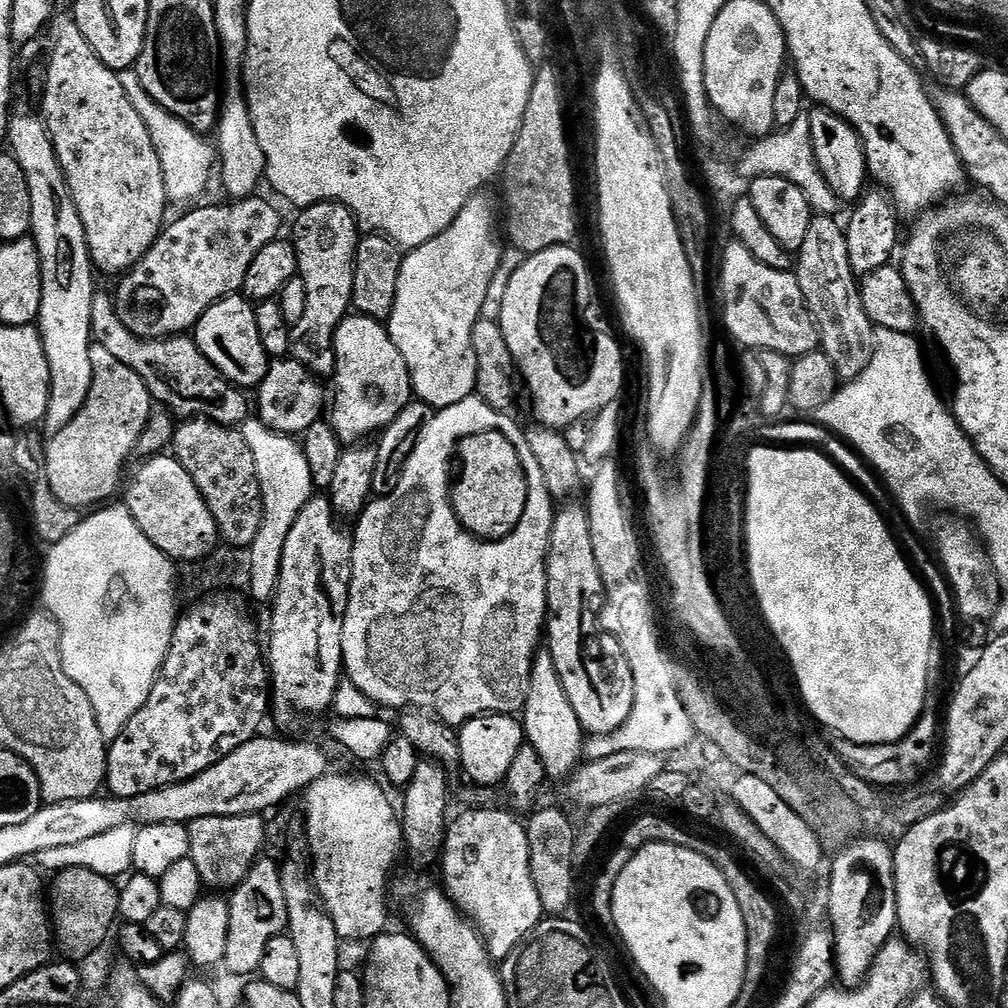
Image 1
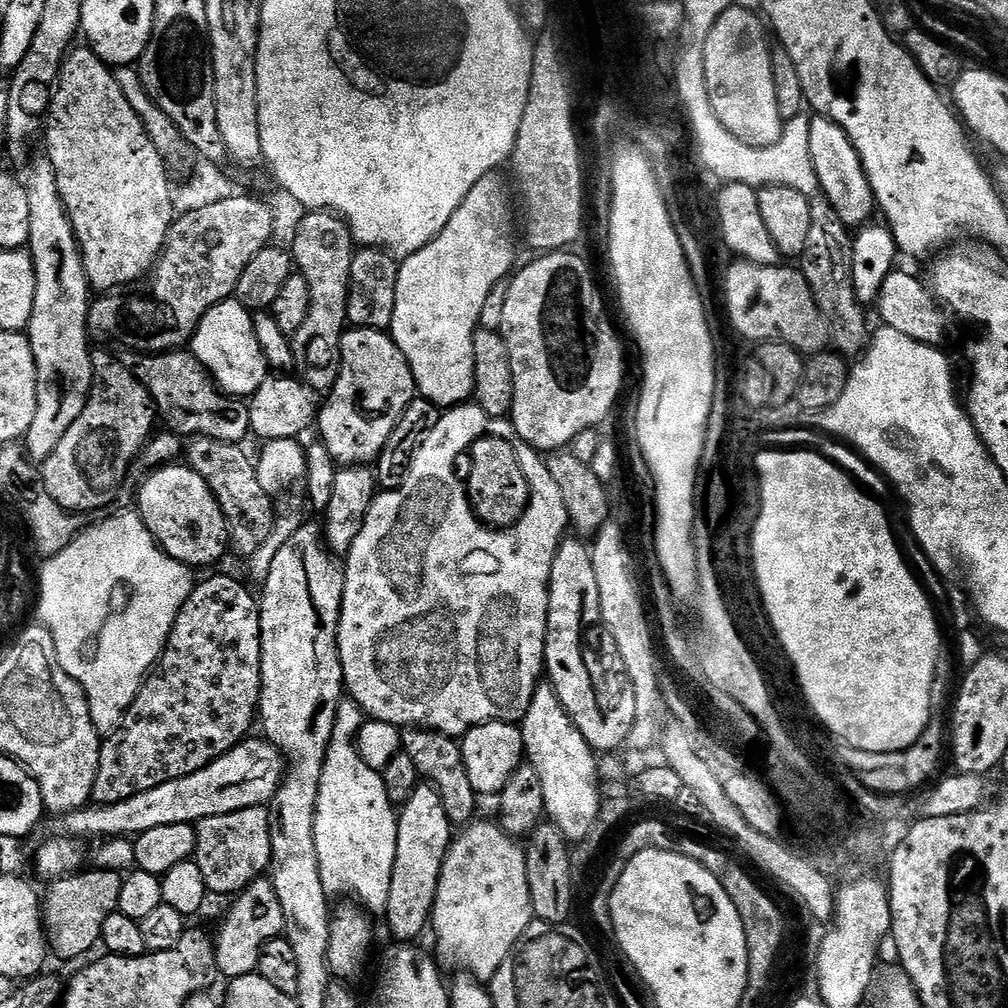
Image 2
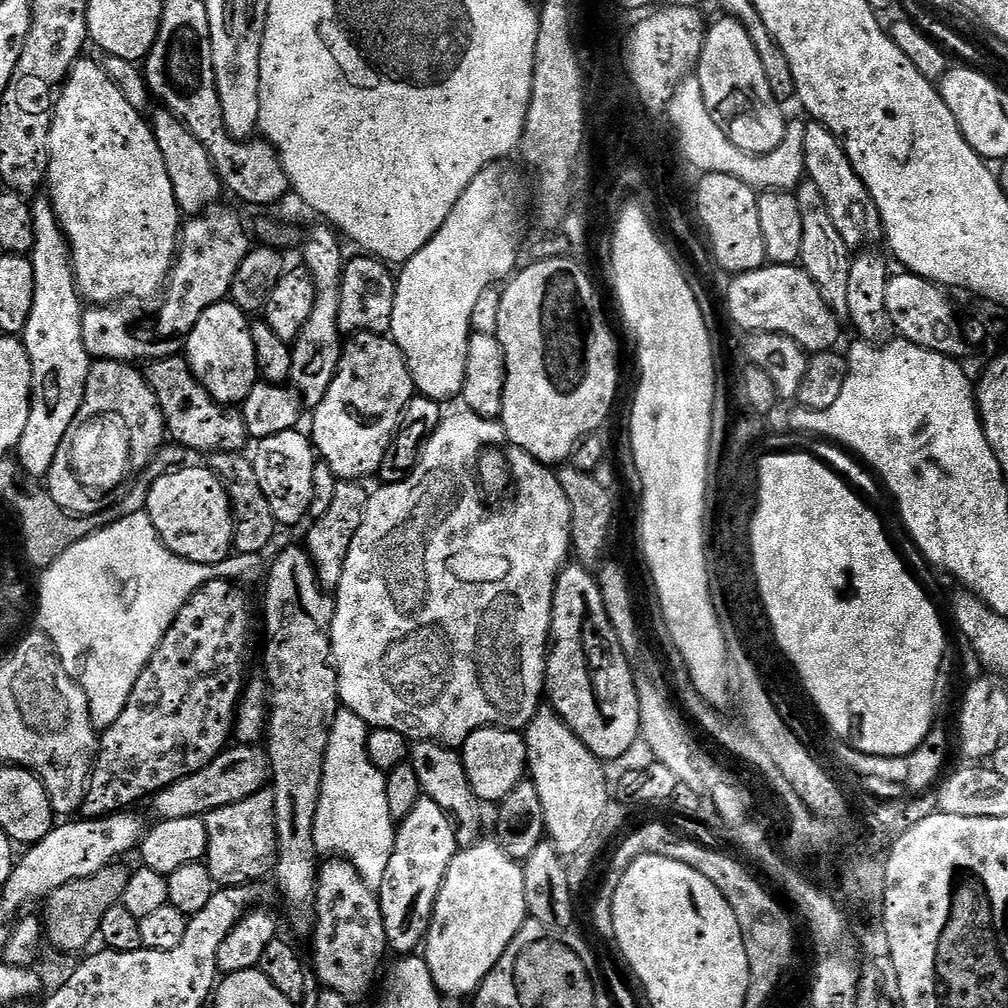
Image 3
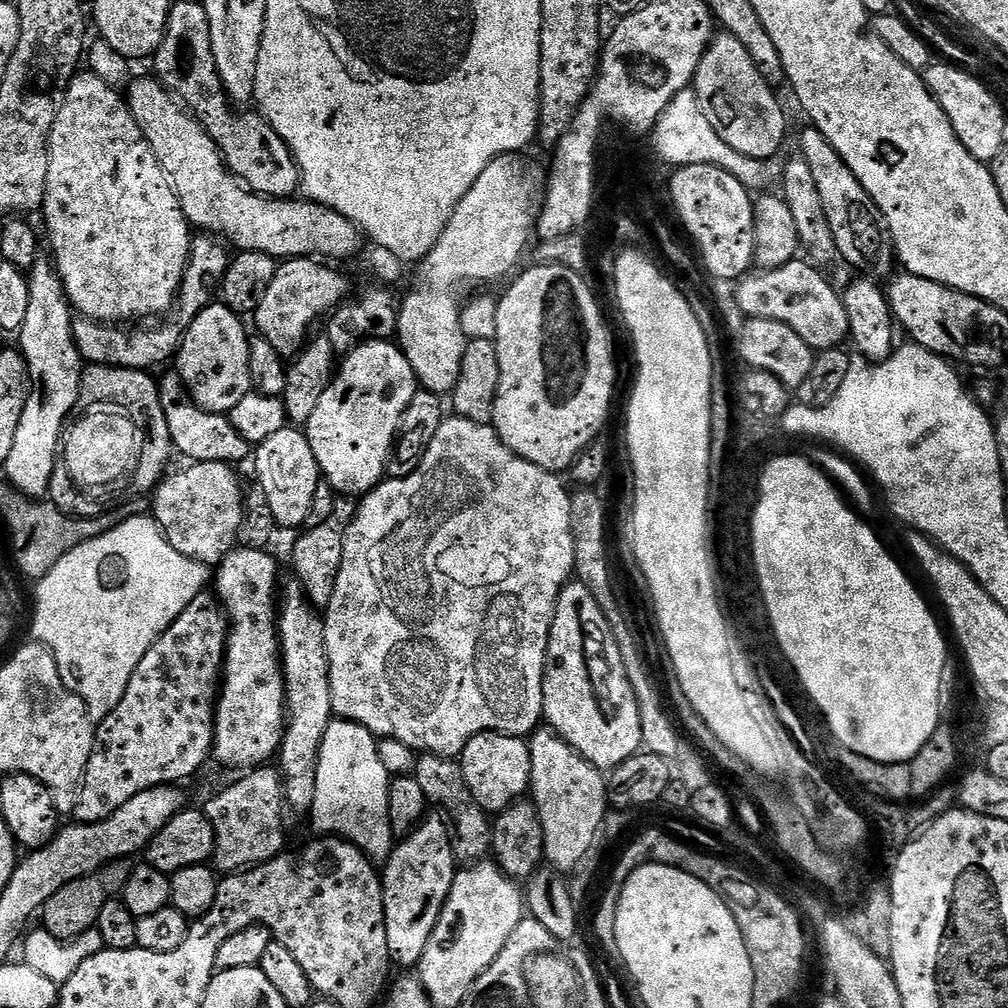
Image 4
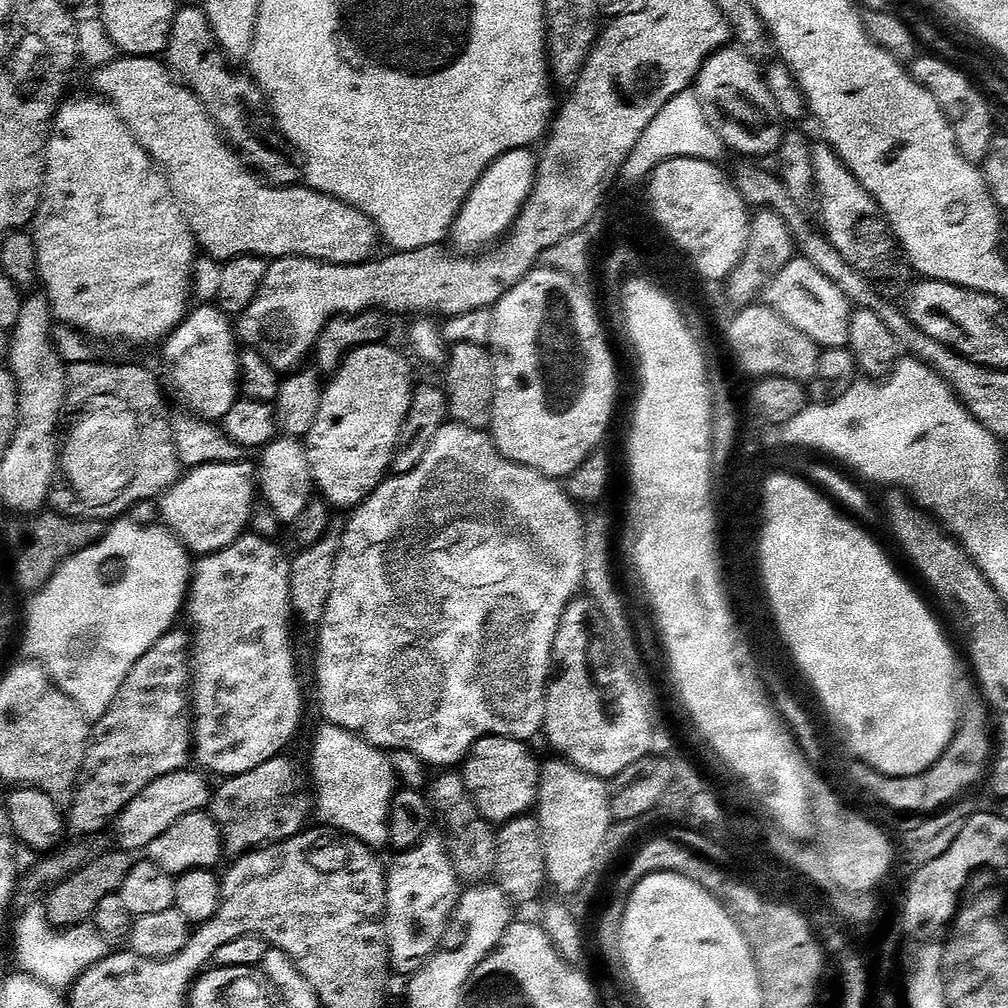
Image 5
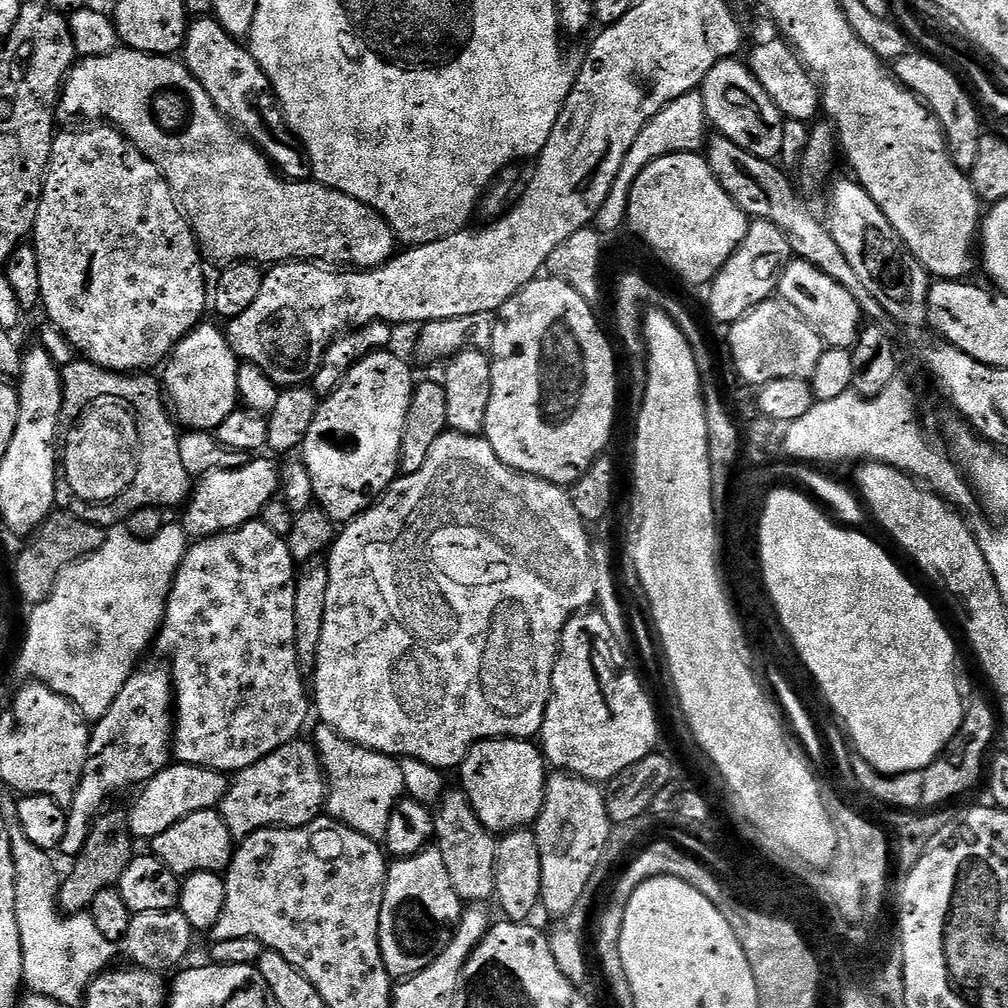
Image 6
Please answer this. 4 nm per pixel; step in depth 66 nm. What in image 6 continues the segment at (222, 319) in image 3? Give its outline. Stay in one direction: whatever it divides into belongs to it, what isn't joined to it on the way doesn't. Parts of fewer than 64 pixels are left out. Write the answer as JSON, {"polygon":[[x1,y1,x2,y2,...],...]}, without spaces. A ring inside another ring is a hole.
{"polygon":[[201,322,197,324,196,329,186,338,182,338,182,342,174,351,170,359,167,361,166,367,163,369,162,384,166,389,166,400,176,411,174,420,177,425,183,426,185,429,194,432,212,432,219,424,226,422,226,418,230,418,232,412,238,408,238,370,241,361,236,355,236,351,228,344,227,335,223,331,220,332,214,325,209,322]]}

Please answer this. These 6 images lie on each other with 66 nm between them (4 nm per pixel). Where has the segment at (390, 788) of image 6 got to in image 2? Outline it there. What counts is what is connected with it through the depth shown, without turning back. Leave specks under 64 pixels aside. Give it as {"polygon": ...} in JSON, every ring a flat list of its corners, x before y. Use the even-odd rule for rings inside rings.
{"polygon":[[351,698,341,700,334,722,334,734,328,747,328,757,322,770,318,806,314,822,314,838,318,846,318,866,322,874,322,886,329,897,351,898,359,902,369,913,387,913,390,902,390,878,394,878,394,854,398,850,398,812,386,798,384,777,370,770,356,749,356,735,366,722,364,711]]}

